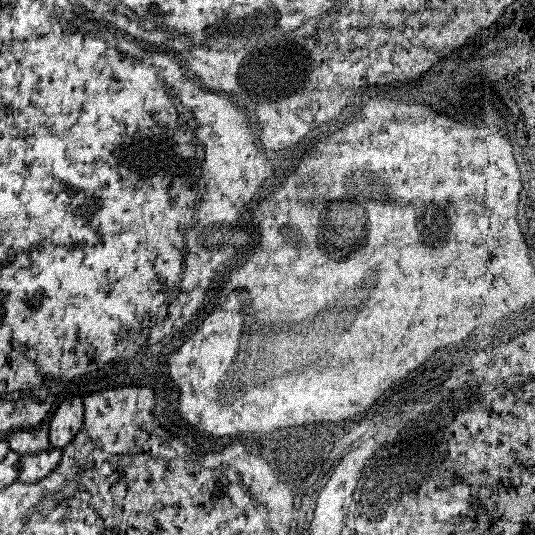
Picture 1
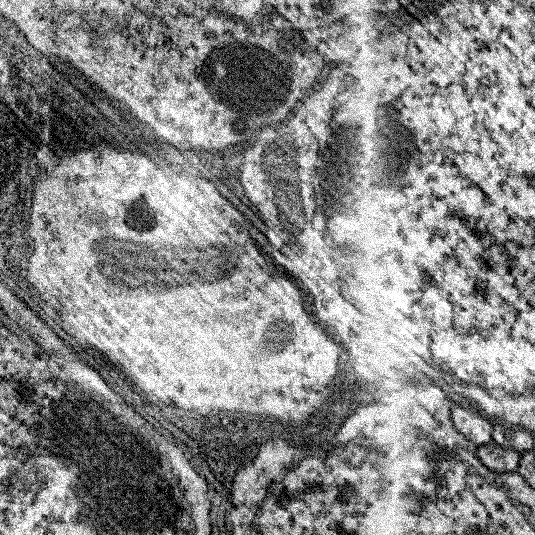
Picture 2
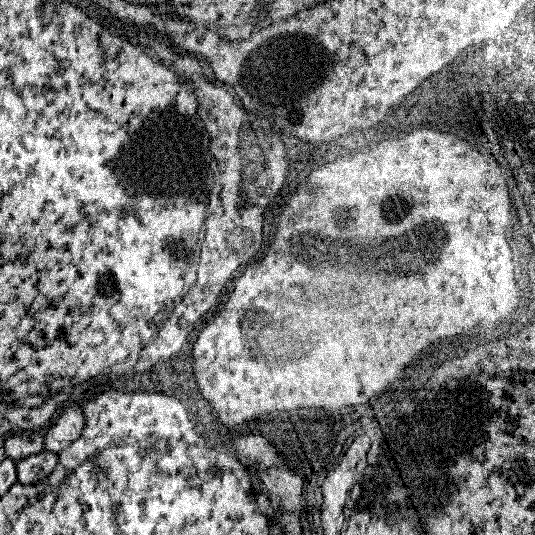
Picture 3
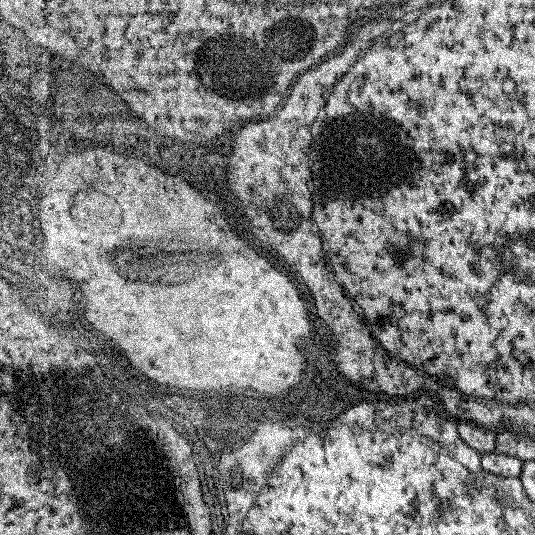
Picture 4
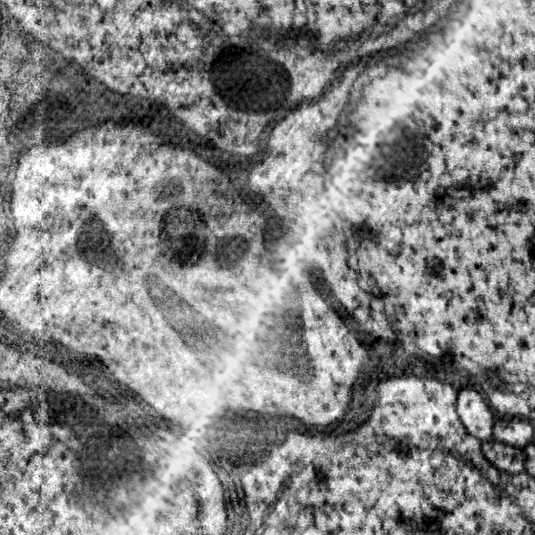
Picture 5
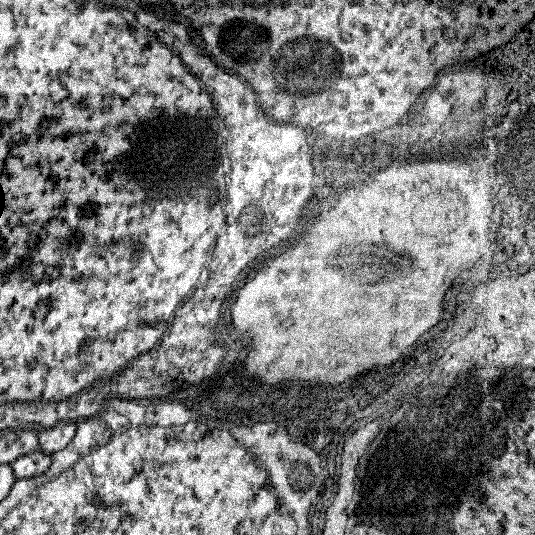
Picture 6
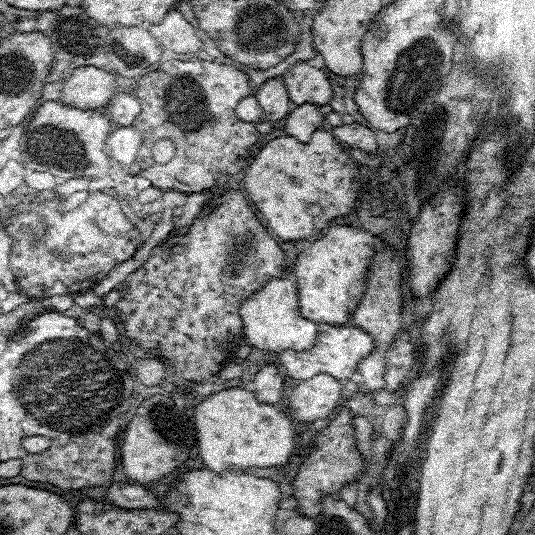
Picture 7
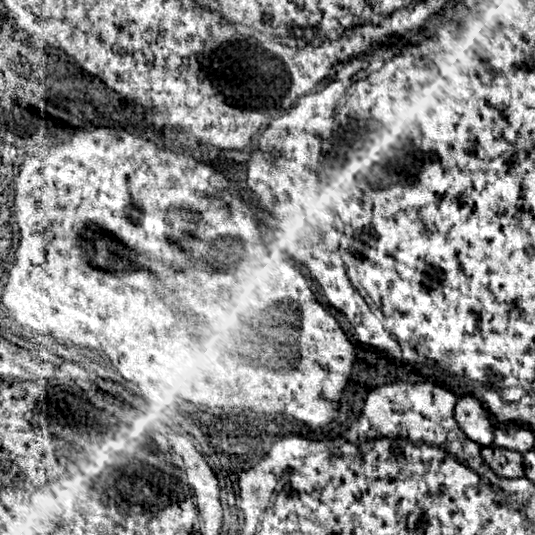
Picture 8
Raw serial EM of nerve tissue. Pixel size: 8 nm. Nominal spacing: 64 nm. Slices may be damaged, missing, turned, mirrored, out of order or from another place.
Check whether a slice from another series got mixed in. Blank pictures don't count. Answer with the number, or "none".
7

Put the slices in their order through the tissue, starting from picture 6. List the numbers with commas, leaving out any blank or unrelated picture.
6, 4, 2, 3, 8, 5, 1

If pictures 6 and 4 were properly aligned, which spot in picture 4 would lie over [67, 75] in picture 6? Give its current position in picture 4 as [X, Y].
[467, 75]

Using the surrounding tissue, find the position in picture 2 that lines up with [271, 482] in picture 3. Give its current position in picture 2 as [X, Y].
[263, 492]

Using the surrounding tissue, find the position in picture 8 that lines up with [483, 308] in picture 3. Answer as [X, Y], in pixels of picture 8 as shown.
[46, 313]

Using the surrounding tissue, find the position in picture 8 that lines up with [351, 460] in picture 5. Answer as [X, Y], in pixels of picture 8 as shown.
[349, 464]

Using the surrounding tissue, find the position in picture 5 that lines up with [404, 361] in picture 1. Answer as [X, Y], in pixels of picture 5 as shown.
[124, 370]

